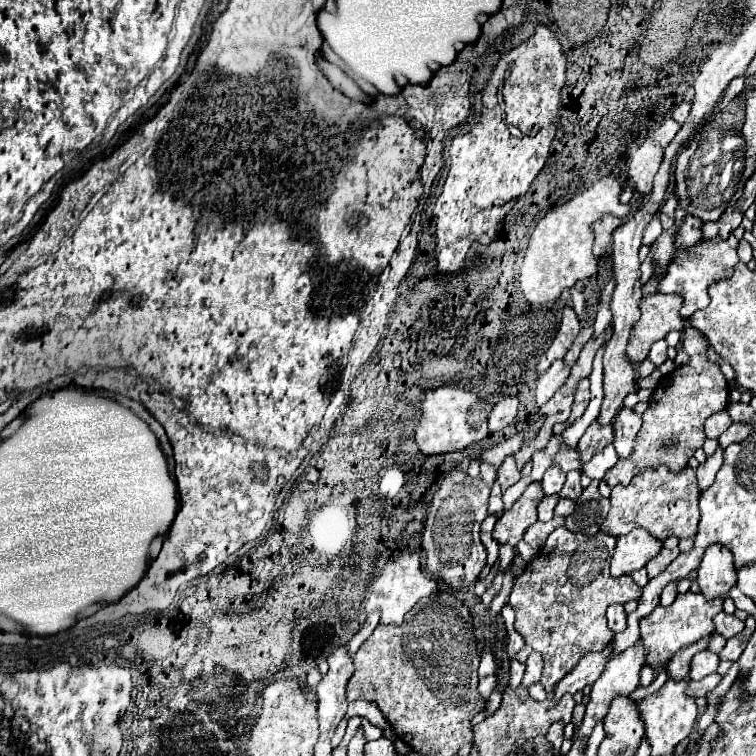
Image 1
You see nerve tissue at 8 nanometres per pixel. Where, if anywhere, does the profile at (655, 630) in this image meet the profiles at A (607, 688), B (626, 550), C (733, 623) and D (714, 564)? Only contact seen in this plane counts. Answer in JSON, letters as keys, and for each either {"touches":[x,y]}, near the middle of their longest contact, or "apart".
{"A":{"touches":[646,649]},"B":"apart","C":{"touches":[713,620]},"D":{"touches":[709,598]}}

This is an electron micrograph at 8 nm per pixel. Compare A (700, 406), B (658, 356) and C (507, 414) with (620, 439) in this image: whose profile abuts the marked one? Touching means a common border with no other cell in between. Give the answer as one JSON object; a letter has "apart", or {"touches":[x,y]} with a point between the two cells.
{"A":{"touches":[634,439]},"B":"apart","C":"apart"}

